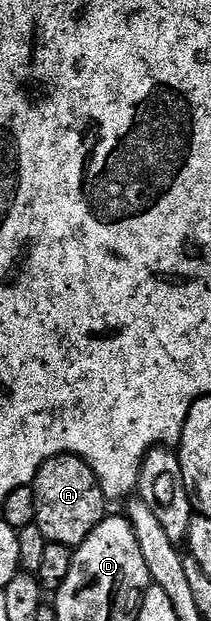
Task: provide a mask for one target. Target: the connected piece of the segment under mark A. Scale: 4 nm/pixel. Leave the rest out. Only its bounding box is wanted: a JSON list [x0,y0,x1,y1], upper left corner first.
[31,455,107,549]

